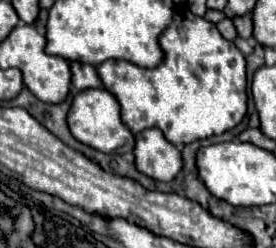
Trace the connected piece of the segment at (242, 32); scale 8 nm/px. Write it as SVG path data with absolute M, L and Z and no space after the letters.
M242 16L242 18L236 18L234 20L236 24L236 30L238 30L238 36L246 38L252 42L252 32L254 32L254 22L252 22L252 16Z

